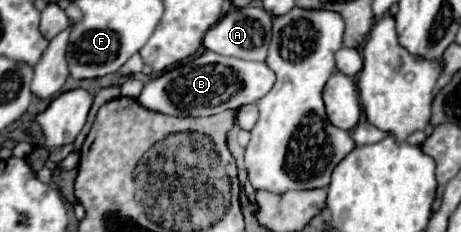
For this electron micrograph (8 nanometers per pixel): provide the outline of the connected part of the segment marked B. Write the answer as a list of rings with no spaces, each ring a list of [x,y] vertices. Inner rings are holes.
[[[207,50],[205,54],[185,60],[175,70],[145,84],[137,102],[147,110],[171,116],[213,116],[261,100],[273,84],[275,72],[265,62],[227,58]]]

